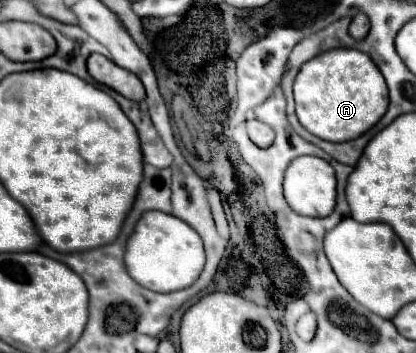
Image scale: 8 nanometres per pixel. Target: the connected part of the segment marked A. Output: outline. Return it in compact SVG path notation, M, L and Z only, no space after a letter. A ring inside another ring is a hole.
M329 49L307 61L297 73L295 105L299 123L325 141L351 141L371 129L387 111L387 85L373 59L357 49Z

